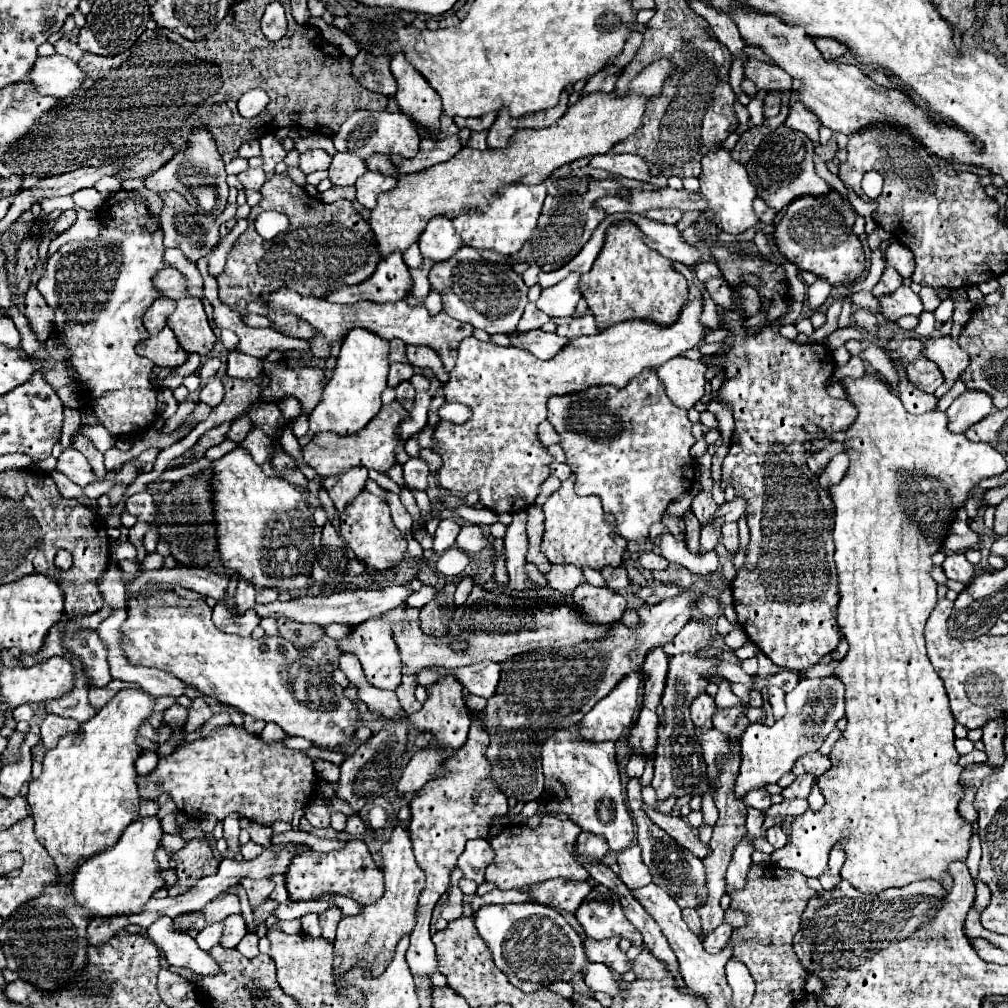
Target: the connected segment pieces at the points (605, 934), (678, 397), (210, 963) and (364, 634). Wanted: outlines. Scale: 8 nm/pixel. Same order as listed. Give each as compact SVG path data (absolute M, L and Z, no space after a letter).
M596 885L582 905L574 913L582 931L590 939L608 939L608 937L626 937L634 945L642 945L642 935L634 931L634 925L622 915L618 897L602 885Z
M674 357L666 361L664 367L656 367L656 373L664 383L672 403L682 409L692 409L704 395L706 369L708 367L702 361Z
M170 917L156 919L148 927L148 937L158 945L170 965L188 967L198 975L220 973L218 963L198 947L192 935L178 935L178 931L170 931Z
M396 607L392 611L388 611L384 617L380 619L370 619L370 621L364 621L362 625L358 625L348 637L344 637L340 643L338 643L338 649L342 653L354 653L360 663L362 663L362 671L364 671L364 677L368 679L368 683L372 687L378 687L378 689L390 689L394 691L398 685L400 685L400 679L402 679L402 661L400 661L400 655L398 655L398 647L394 643L394 637L392 637L392 631L390 631L390 623L392 621L402 621L404 619L404 607Z

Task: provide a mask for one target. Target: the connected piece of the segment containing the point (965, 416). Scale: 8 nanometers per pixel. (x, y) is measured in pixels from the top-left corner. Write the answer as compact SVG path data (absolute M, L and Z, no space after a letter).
M966 391L960 397L954 399L954 403L948 407L948 429L952 433L964 433L968 427L978 423L980 419L988 417L992 413L990 397L978 391Z

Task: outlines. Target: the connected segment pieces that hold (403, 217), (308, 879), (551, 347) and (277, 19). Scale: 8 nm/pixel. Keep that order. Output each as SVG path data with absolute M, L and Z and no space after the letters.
M662 59L658 63L652 63L632 81L632 91L628 97L618 97L614 93L584 95L578 103L570 105L554 125L546 129L518 129L508 139L508 145L504 149L478 151L464 147L442 165L400 177L394 189L378 195L378 207L370 211L368 217L368 223L378 239L380 255L386 257L392 251L406 251L414 241L418 241L426 223L436 215L454 219L462 211L484 207L488 193L494 193L506 183L536 185L542 183L554 169L566 163L588 155L608 153L614 143L630 137L638 129L646 101L662 91L662 83L672 69L672 63Z
M350 840L341 850L330 853L302 853L292 857L286 873L286 889L292 901L314 901L324 893L344 895L362 905L370 905L378 901L384 893L384 875L374 863L366 843L360 840Z
M534 329L528 333L512 333L510 335L510 347L520 347L530 351L538 359L552 359L568 339L558 337L556 333L544 333L542 329Z
M274 1L266 7L264 17L262 17L262 33L270 41L278 41L286 33L286 17L284 17L284 7L282 3Z

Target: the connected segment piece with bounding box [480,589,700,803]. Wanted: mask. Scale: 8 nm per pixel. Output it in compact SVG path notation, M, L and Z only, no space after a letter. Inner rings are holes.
M682 591L660 605L642 605L638 609L638 627L630 629L624 623L614 623L606 637L578 643L562 649L542 649L516 655L502 663L502 677L494 699L488 699L480 719L490 735L486 757L492 763L494 783L518 801L538 801L544 791L544 775L540 763L540 747L546 737L558 729L578 723L594 703L606 697L626 675L638 671L646 655L670 643L680 629L690 621L694 601L700 595ZM636 653L636 661L630 655Z

